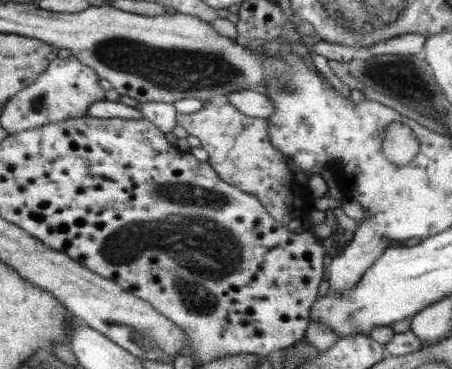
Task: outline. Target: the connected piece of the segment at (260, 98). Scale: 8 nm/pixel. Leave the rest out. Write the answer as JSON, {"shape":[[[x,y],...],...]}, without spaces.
{"shape":[[[238,90],[226,96],[230,104],[245,116],[268,119],[275,114],[274,101],[258,90]]]}

